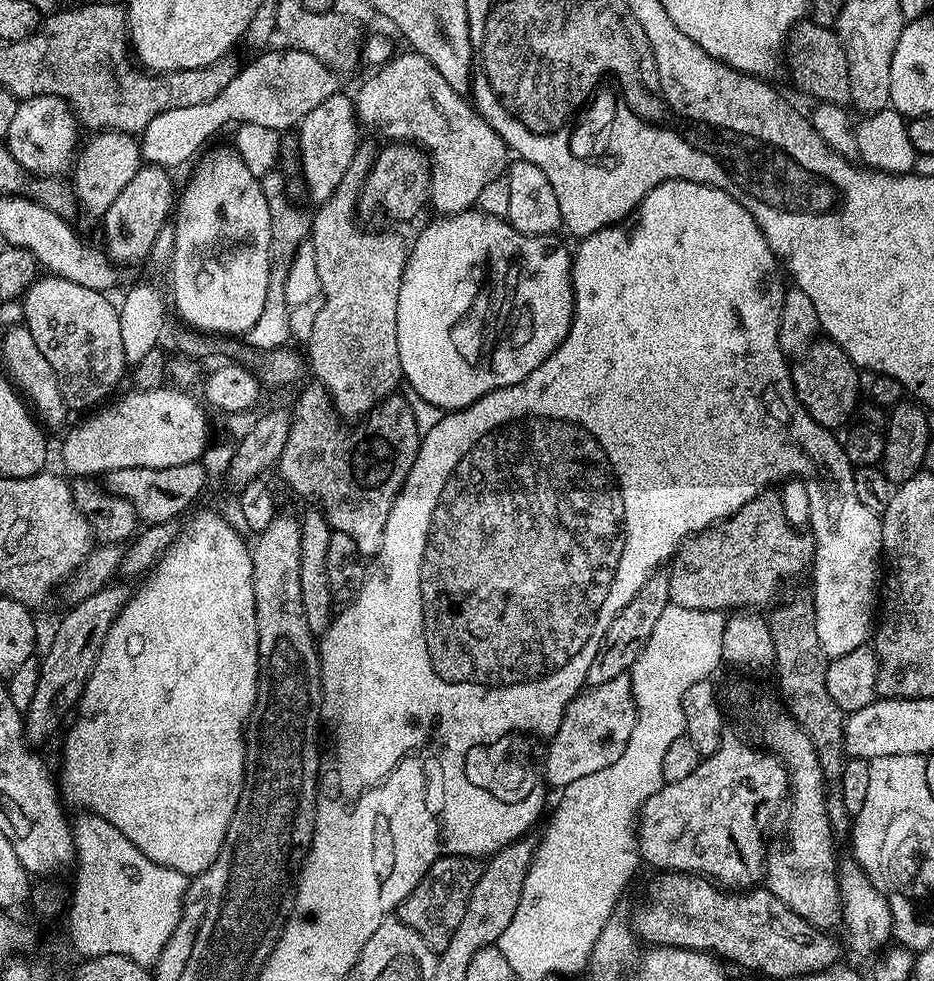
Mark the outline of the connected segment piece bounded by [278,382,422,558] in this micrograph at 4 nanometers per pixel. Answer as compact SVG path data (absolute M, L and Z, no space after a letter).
M309 382L309 384L301 390L300 397L296 400L296 405L291 406L290 413L289 438L286 440L286 446L282 449L278 463L278 471L280 470L281 478L284 479L298 495L309 496L310 499L317 500L317 502L320 503L320 505L318 505L319 511L328 520L328 525L332 527L332 531L341 532L350 538L354 538L361 557L371 558L375 556L376 551L380 549L380 535L385 528L386 518L389 516L396 496L400 493L400 488L404 485L406 478L410 474L410 466L414 466L414 458L418 454L420 441L422 439L418 427L415 426L413 411L405 400L405 397L400 394L390 395L386 399L381 400L380 403L359 422L353 423L351 426L345 426L342 423L341 417L336 415L336 410L332 407L332 398L328 395L326 389L324 389L321 384Z

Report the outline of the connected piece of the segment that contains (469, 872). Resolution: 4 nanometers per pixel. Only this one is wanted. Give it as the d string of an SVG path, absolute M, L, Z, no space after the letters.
M439 856L418 886L414 886L414 890L410 890L407 898L400 903L398 919L418 933L432 949L446 947L458 922L462 922L466 902L470 902L470 890L478 886L481 867L481 861L474 856Z

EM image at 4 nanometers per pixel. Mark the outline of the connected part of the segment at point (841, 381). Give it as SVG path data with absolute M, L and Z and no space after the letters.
M818 338L808 347L806 354L791 365L792 385L800 404L823 428L839 429L839 424L848 420L848 415L857 408L862 400L861 373L856 363L851 360L833 340Z

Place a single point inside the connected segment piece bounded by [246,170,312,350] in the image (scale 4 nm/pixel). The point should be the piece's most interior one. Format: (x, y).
(289, 226)

